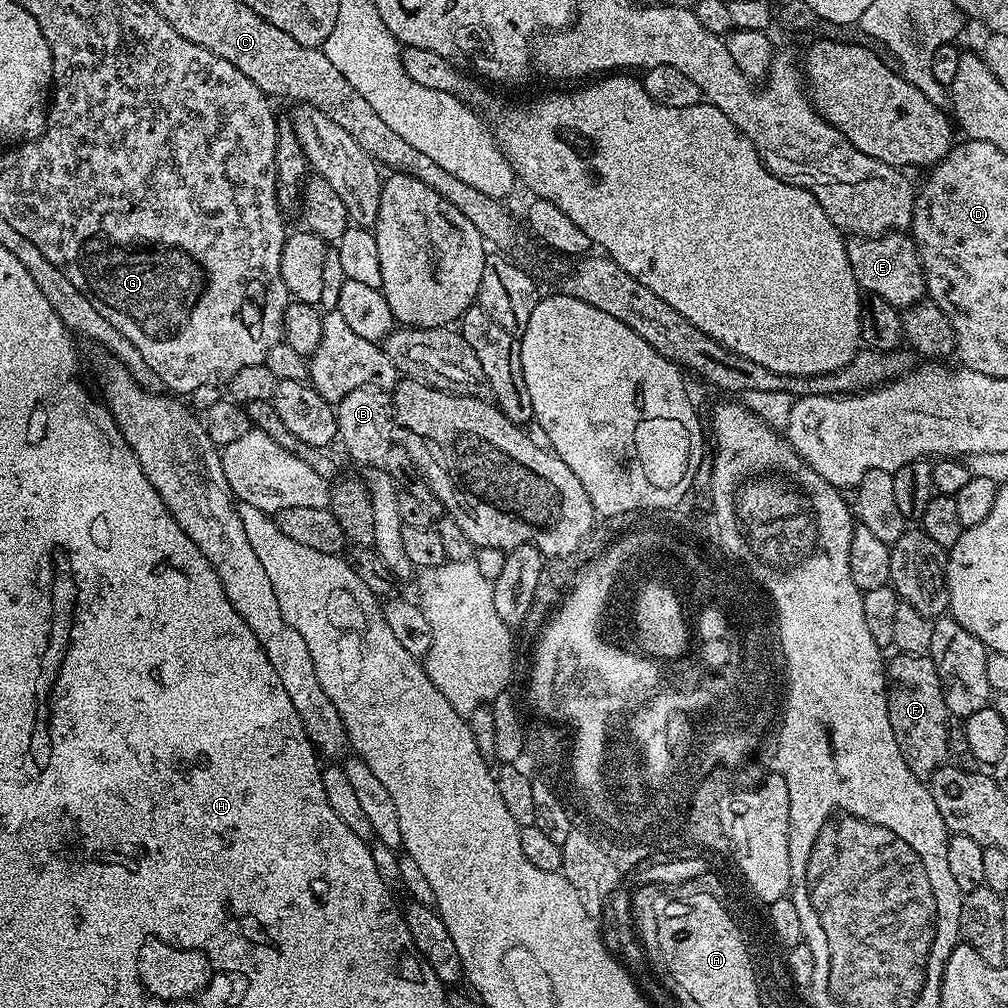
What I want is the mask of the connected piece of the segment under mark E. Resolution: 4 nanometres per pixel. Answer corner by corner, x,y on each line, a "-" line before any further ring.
903,231
887,232
885,236
852,236
847,241
848,257
850,258
850,270
854,270
854,278
858,286
869,296
886,298
890,306
901,310
908,308
912,304
919,304
925,299
926,289
924,286
924,268
920,264
920,255
916,249
911,235

